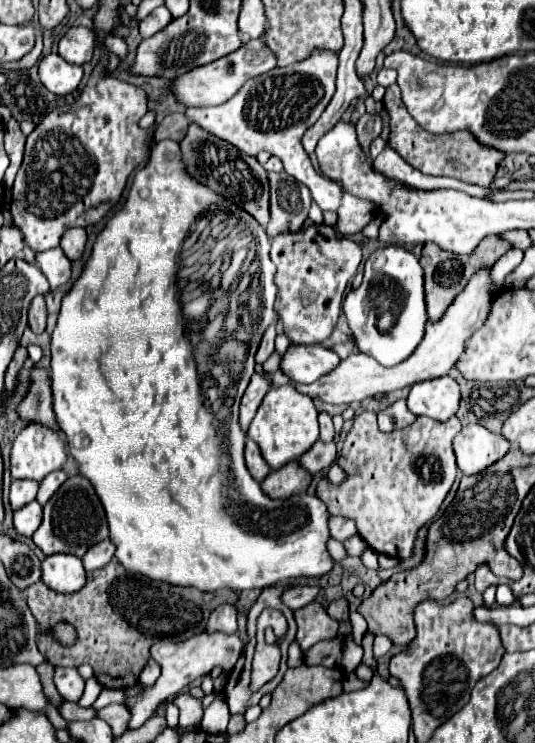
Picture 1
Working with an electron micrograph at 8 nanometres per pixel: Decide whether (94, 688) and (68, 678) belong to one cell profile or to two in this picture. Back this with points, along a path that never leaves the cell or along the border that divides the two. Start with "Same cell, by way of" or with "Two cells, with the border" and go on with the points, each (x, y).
Two cells, with the border (78, 704), (78, 701), (80, 701), (83, 695), (84, 681)

